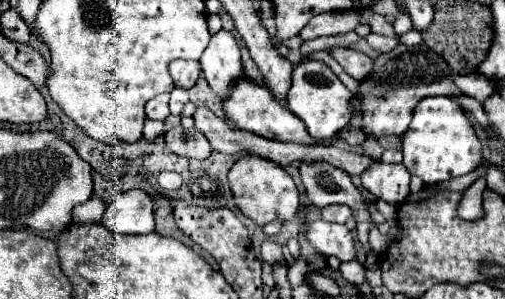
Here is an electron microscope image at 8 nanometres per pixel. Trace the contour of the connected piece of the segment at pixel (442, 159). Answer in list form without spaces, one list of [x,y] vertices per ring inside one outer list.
[[[449,96],[423,98],[415,112],[409,130],[403,136],[403,166],[423,182],[445,182],[475,170],[483,162],[483,144],[475,134],[473,124],[465,116],[459,102]]]

